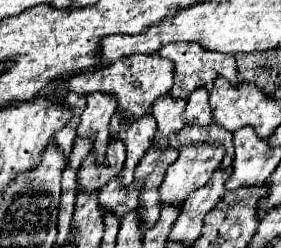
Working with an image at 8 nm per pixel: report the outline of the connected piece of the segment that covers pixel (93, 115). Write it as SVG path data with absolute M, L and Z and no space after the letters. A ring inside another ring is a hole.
M91 93L87 95L87 107L81 115L81 123L77 127L79 137L89 137L95 133L92 142L92 151L97 157L97 163L101 165L105 159L105 149L109 141L109 123L113 113L117 109L115 97L103 95L103 93Z

